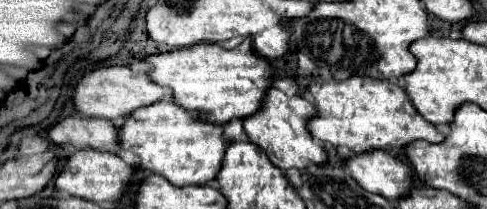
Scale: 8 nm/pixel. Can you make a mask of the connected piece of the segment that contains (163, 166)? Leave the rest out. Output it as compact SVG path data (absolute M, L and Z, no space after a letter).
M156 102L152 106L140 108L136 110L132 116L126 118L124 126L118 128L120 134L120 146L124 150L130 150L134 154L140 156L142 160L142 168L162 174L166 180L170 180L176 186L188 186L188 184L208 184L210 180L214 180L222 168L222 160L224 160L224 152L228 148L228 142L224 140L224 128L222 126L214 126L210 122L206 122L200 112L190 112L174 102Z

